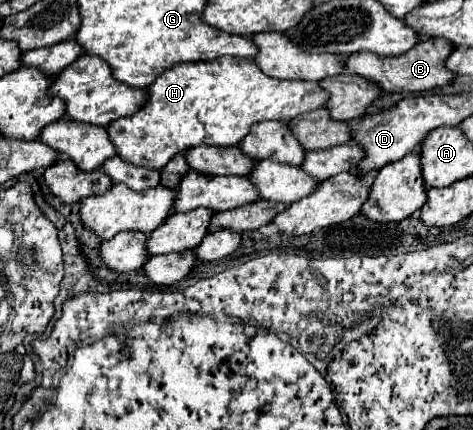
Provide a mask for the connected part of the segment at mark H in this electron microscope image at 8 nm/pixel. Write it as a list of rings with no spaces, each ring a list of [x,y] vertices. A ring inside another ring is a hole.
[[[219,57],[213,61],[191,61],[161,73],[147,87],[145,105],[129,117],[111,121],[107,133],[121,159],[137,167],[159,171],[173,155],[189,147],[237,145],[253,123],[267,119],[287,121],[319,109],[325,101],[327,93],[321,91],[317,83],[265,77],[251,59]]]

